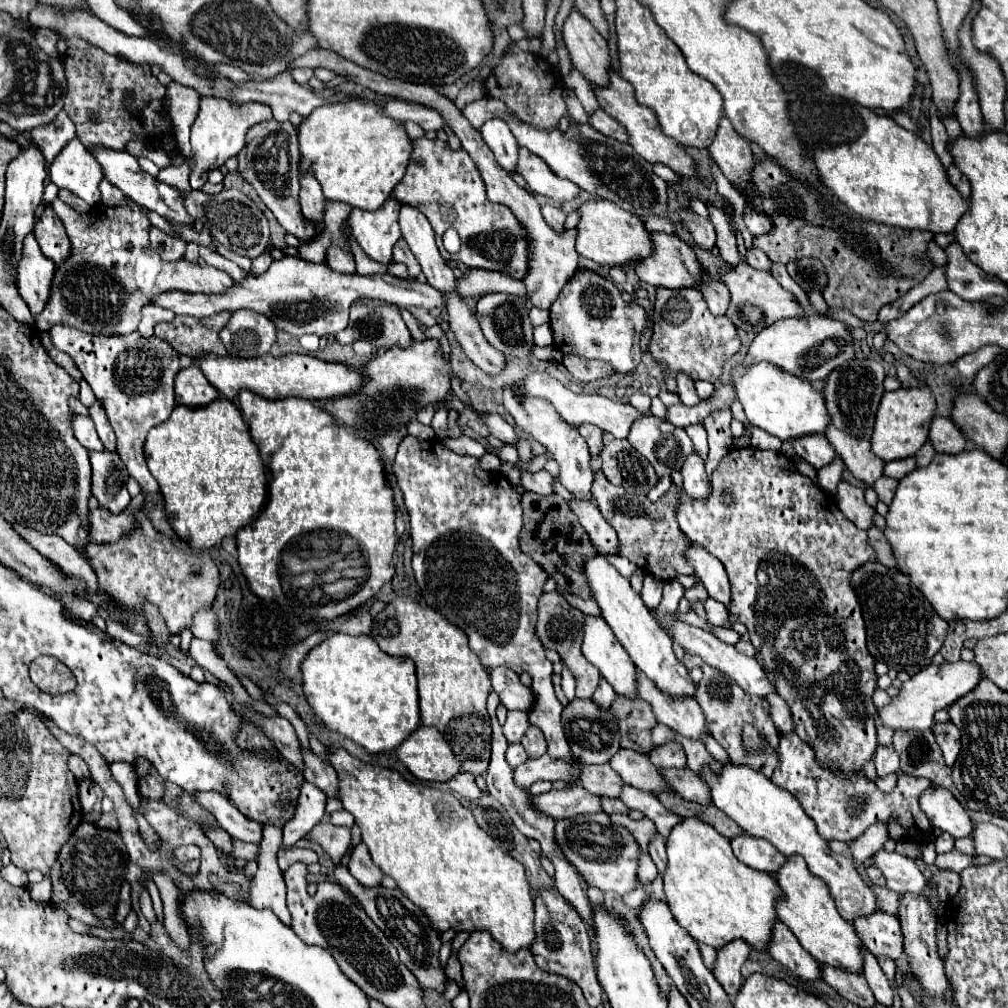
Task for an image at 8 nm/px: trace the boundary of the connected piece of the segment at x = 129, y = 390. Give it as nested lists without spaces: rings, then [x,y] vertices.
[[[54,325],[50,329],[52,343],[68,353],[82,377],[92,387],[96,399],[102,403],[108,421],[116,433],[116,451],[124,461],[128,473],[140,483],[144,493],[156,493],[158,481],[146,467],[144,461],[144,439],[146,433],[164,423],[174,403],[174,377],[180,371],[178,353],[158,337],[142,337],[138,331],[130,335],[90,335],[66,325]]]

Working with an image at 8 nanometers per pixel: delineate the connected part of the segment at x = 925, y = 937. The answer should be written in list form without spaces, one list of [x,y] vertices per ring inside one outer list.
[[[914,893],[902,895],[898,907],[898,919],[904,933],[904,951],[908,955],[910,969],[914,969],[914,975],[922,979],[922,985],[930,991],[930,995],[950,997],[950,987],[944,975],[944,963],[936,953],[936,913],[926,895],[914,895]]]

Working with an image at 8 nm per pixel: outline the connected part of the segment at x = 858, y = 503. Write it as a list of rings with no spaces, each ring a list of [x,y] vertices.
[[[844,479],[838,483],[838,509],[858,527],[858,529],[866,529],[870,525],[872,513],[874,509],[866,505],[864,501],[864,491],[846,483]]]

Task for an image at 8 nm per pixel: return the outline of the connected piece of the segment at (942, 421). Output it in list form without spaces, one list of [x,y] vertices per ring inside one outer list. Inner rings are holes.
[[[934,417],[930,423],[930,435],[928,439],[934,443],[934,449],[938,453],[960,453],[964,449],[964,435],[954,425],[952,419],[946,417]]]

